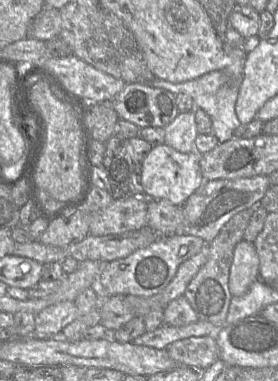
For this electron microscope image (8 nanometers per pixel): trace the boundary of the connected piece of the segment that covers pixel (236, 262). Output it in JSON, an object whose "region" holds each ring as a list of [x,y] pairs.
{"region":[[[242,240],[234,249],[234,257],[230,267],[229,290],[233,297],[243,296],[251,284],[259,279],[259,257],[253,243]]]}

